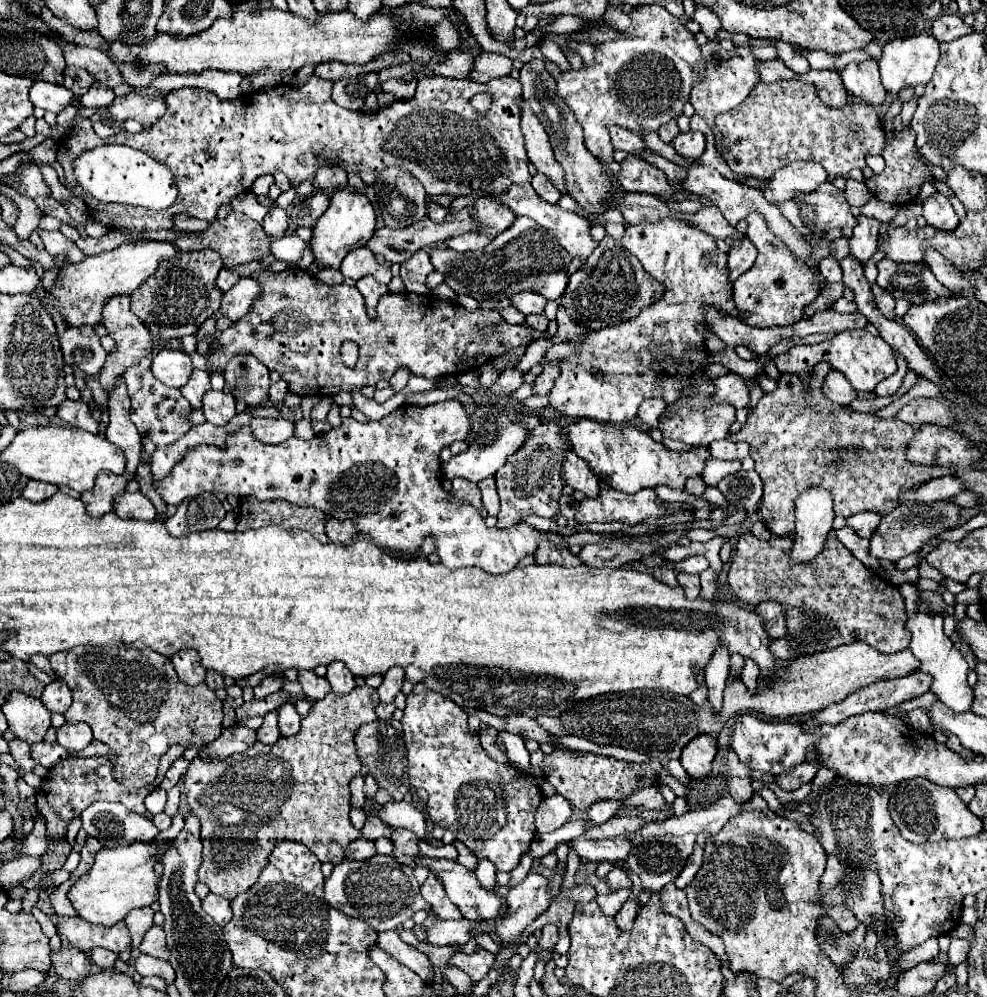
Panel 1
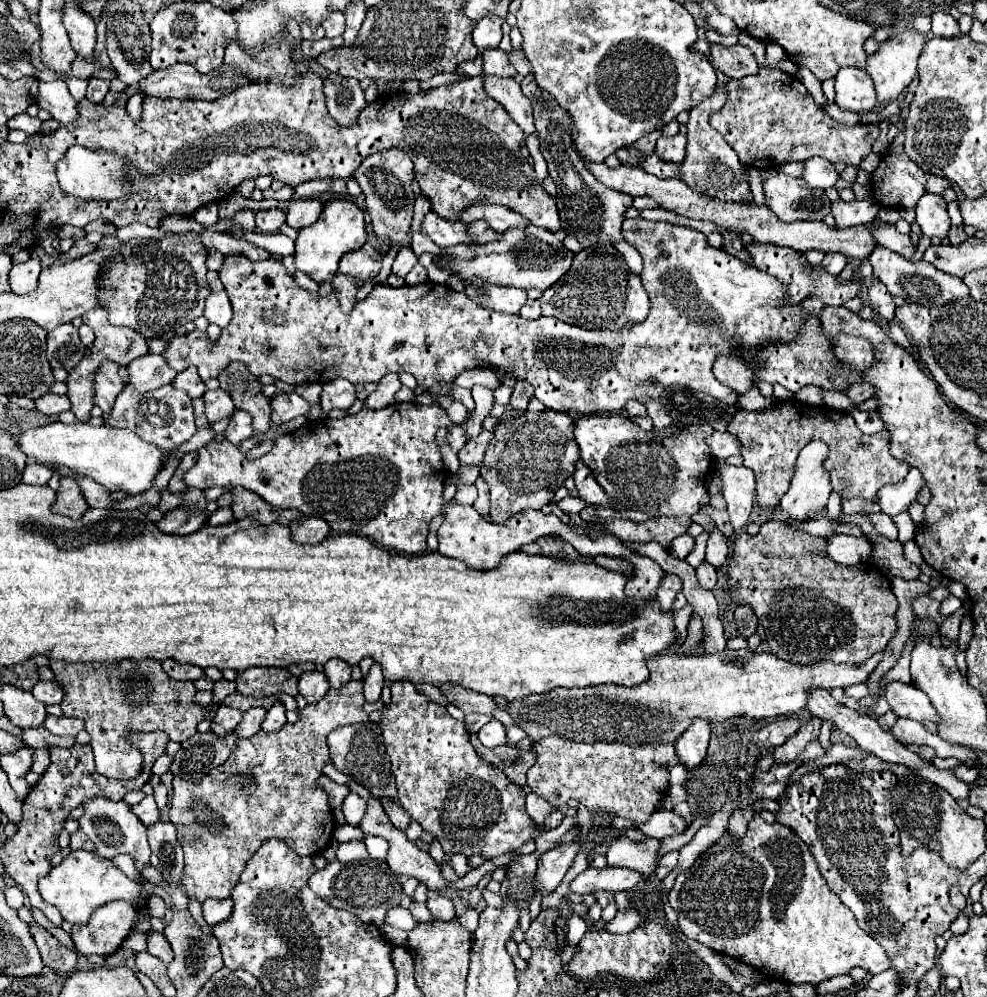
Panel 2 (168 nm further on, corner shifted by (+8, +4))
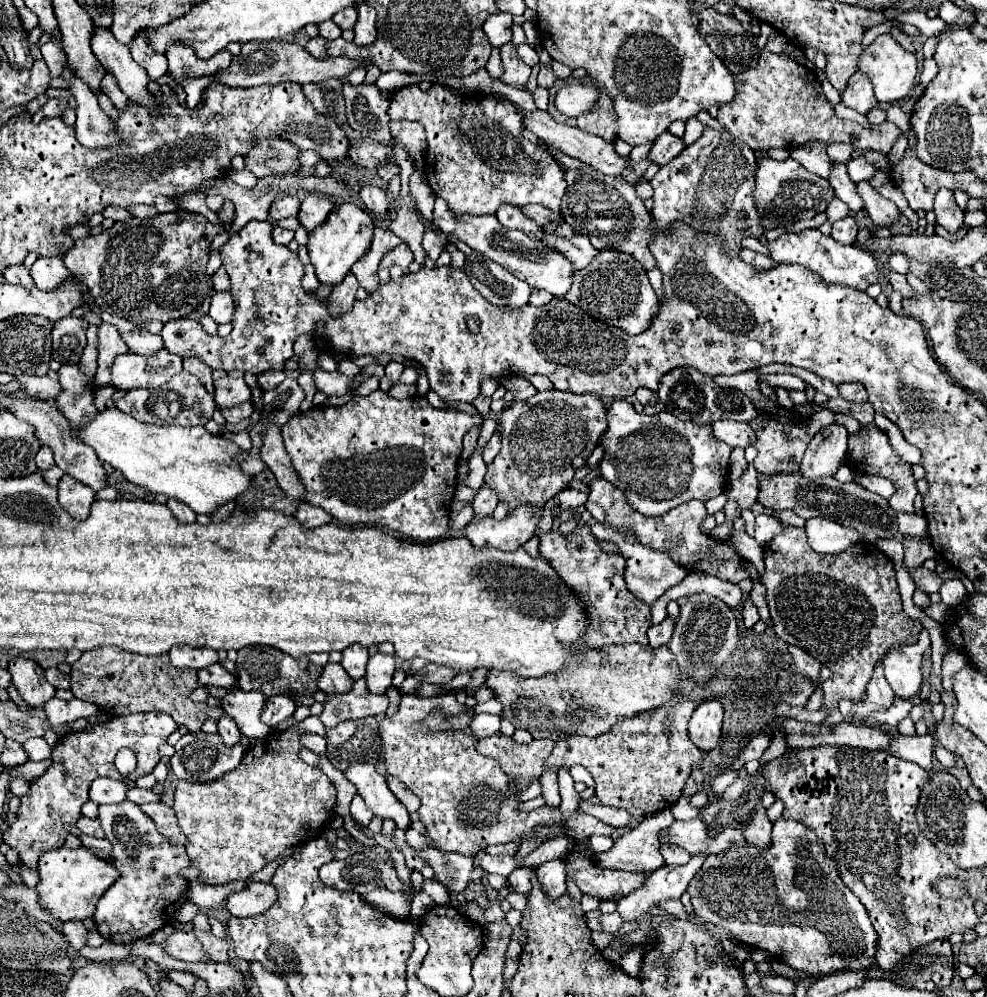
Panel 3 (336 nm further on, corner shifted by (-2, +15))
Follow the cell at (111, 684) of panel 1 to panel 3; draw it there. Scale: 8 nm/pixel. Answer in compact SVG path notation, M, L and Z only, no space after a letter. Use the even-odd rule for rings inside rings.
M94 648L84 652L82 658L72 664L70 690L76 698L92 702L104 714L126 716L132 712L168 712L176 724L186 724L190 732L198 732L208 720L218 722L222 718L222 708L210 708L208 704L196 704L188 696L198 688L196 672L190 668L174 668L168 654L140 656L130 654L120 648Z

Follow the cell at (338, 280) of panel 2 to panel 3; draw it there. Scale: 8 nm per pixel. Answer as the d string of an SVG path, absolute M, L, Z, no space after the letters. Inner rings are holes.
M348 274L338 286L332 288L332 294L328 296L328 312L332 316L340 316L344 312L350 312L354 304L354 294L358 290L358 280L354 274Z

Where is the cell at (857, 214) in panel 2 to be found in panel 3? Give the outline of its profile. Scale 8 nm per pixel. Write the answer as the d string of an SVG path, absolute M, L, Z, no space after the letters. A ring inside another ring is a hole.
M832 162L828 182L830 182L830 186L834 188L836 196L838 196L842 202L846 202L846 204L850 206L850 210L852 210L852 212L862 210L864 202L862 202L862 198L858 196L858 190L856 190L854 182L850 180L850 176L848 176L848 172L846 172L846 164L844 164L844 162L842 162L842 164Z

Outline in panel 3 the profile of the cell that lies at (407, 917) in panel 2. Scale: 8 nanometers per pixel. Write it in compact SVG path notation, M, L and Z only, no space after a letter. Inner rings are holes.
M380 886L380 888L376 888L374 892L366 894L364 900L366 900L370 906L380 908L382 912L386 912L386 914L390 914L390 916L394 916L394 918L408 918L410 906L406 904L402 892L390 892L390 890L386 890L384 886Z

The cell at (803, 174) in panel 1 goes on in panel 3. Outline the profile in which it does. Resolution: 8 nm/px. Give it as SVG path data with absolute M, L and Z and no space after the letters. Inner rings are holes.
M860 156L860 158L850 158L850 160L846 162L846 166L848 166L848 174L850 174L850 178L852 178L854 182L870 180L870 178L876 174L876 170L878 170L874 164L866 162L864 156Z

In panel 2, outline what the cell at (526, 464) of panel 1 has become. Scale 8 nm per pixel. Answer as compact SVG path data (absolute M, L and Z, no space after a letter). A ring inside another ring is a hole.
M550 409L542 413L526 411L500 421L480 467L480 475L490 485L490 517L494 523L504 523L526 509L542 509L552 501L556 489L574 473L574 465L580 459L572 431L572 417Z

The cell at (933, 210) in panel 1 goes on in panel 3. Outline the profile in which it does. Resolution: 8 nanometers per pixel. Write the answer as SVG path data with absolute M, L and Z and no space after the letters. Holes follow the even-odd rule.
M942 188L936 194L934 214L936 214L936 222L944 226L948 232L958 232L964 226L964 212L958 208L952 190Z

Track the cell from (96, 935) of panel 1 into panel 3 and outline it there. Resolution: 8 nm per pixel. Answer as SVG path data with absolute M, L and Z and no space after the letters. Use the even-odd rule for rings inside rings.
M120 802L112 806L100 806L100 822L106 832L106 838L112 842L112 862L120 872L120 878L106 890L106 894L100 898L96 904L94 920L98 924L98 932L104 938L112 938L114 934L130 934L134 940L146 938L154 934L158 928L172 924L176 920L176 914L182 904L188 902L186 890L188 890L188 880L180 874L182 868L190 866L190 858L182 846L174 846L170 840L166 840L158 830L156 824L140 812L140 808L134 802Z

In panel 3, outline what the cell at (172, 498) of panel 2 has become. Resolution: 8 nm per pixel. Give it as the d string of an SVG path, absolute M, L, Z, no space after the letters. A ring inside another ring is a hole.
M108 408L96 414L76 436L92 446L102 462L120 470L128 482L140 484L154 494L178 498L196 514L214 514L228 502L236 502L236 510L248 512L238 504L238 498L254 484L254 476L240 470L238 456L242 450L224 436L208 434L204 426L142 424L118 408Z

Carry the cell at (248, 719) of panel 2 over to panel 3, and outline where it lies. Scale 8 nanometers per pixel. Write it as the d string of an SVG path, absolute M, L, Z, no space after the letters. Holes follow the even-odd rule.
M234 688L220 700L220 708L224 708L224 712L234 718L240 732L252 740L266 738L272 732L270 726L260 722L260 712L264 704L266 696L262 692L244 692L240 688Z

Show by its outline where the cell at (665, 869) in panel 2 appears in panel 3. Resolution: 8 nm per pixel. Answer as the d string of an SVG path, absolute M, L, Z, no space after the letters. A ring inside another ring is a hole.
M662 844L660 850L662 850L662 856L664 856L666 864L682 866L682 864L690 862L690 854L684 848L678 848L678 846L672 846L672 844Z

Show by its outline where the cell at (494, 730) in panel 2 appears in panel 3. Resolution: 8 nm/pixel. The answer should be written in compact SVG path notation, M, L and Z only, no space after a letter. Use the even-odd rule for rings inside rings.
M478 714L470 722L470 730L474 730L476 740L496 734L498 728L500 728L500 718L496 714Z

